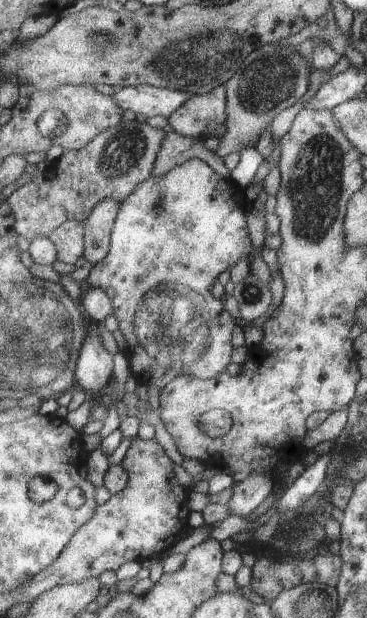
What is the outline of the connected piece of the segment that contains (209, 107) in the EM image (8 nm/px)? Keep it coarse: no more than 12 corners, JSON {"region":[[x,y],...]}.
{"region":[[227,87],[192,95],[173,131],[207,140],[227,121]]}

